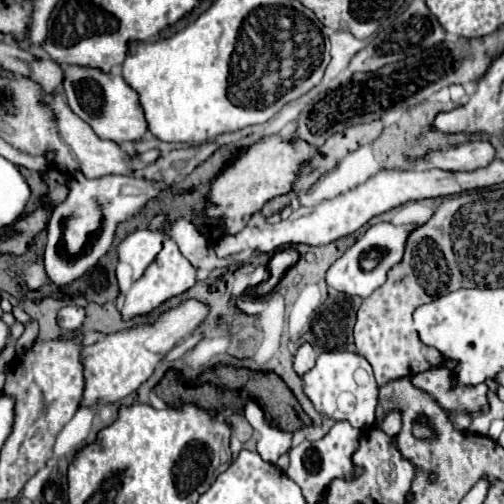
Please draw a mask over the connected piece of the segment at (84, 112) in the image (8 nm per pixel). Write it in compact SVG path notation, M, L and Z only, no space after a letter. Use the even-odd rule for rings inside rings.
M63 66L65 82L63 94L69 102L69 108L83 118L99 138L107 138L111 142L119 142L127 146L129 142L139 142L147 136L147 120L143 118L143 106L139 106L139 94L123 82L123 76L117 72L99 72L93 68L81 66Z

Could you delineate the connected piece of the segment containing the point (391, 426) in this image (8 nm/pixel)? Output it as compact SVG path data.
M401 410L387 412L379 422L375 422L375 426L379 426L379 430L383 430L387 436L395 438L395 434L401 430Z

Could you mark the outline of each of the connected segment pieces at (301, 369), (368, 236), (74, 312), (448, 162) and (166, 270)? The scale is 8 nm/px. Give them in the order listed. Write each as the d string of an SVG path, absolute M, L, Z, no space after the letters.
M305 342L305 344L299 346L299 350L297 350L297 354L295 354L293 368L295 368L295 372L297 372L299 376L303 376L307 370L313 368L315 360L317 360L317 354L315 354L313 346L311 346L309 342Z
M379 222L371 226L327 272L327 286L329 290L345 292L349 296L361 296L367 298L377 290L391 270L391 266L397 266L403 260L405 250L405 226L395 226L391 222Z
M65 306L61 308L57 320L59 320L59 326L67 328L67 330L77 330L81 328L81 322L85 318L85 312L83 308L75 308L75 306Z
M475 140L467 142L459 148L445 150L445 152L433 152L425 160L431 160L437 168L443 170L479 170L483 166L489 166L495 160L495 148L489 140Z
M167 238L163 242L163 250L159 252L159 256L155 258L155 262L145 270L143 278L139 282L133 284L133 288L129 290L127 298L125 298L125 306L121 308L121 316L123 320L133 320L135 316L143 316L153 312L155 308L159 308L163 302L167 302L173 296L179 296L183 292L187 292L191 286L195 284L195 268L191 266L191 262L179 252L177 244L173 244L171 238Z

